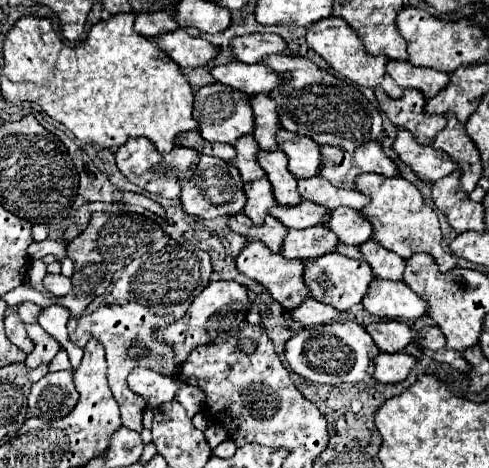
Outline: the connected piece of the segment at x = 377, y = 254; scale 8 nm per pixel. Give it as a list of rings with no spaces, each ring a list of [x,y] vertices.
[[[369,240],[369,242],[361,244],[359,250],[363,254],[363,260],[373,268],[373,274],[377,278],[401,280],[401,270],[403,270],[405,260],[401,260],[397,254],[385,250],[375,240]]]

